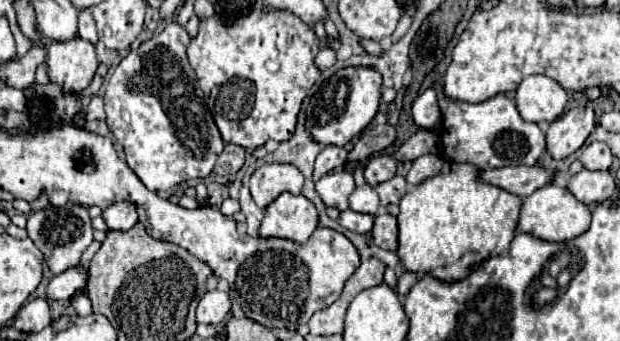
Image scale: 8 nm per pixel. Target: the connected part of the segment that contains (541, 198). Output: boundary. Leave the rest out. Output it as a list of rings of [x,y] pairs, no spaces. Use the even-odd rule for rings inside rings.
[[[547,184],[523,200],[521,214],[517,220],[517,232],[531,234],[545,242],[565,242],[581,236],[591,224],[591,210],[581,204],[567,188],[557,184]]]

